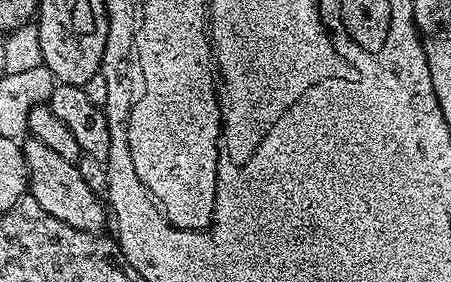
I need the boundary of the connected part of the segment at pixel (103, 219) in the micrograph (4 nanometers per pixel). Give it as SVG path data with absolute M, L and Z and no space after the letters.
M30 137L24 138L21 146L25 157L25 165L27 166L29 195L34 203L41 205L41 209L45 209L45 213L53 213L53 217L57 217L57 221L65 221L65 225L73 225L73 229L99 233L104 230L103 226L106 223L108 226L109 211L104 200L93 194L89 189L89 185L85 185L85 180L82 179L76 164L65 161L65 157L60 157L58 153L53 153L53 149L48 149L45 145L41 145L41 141Z

